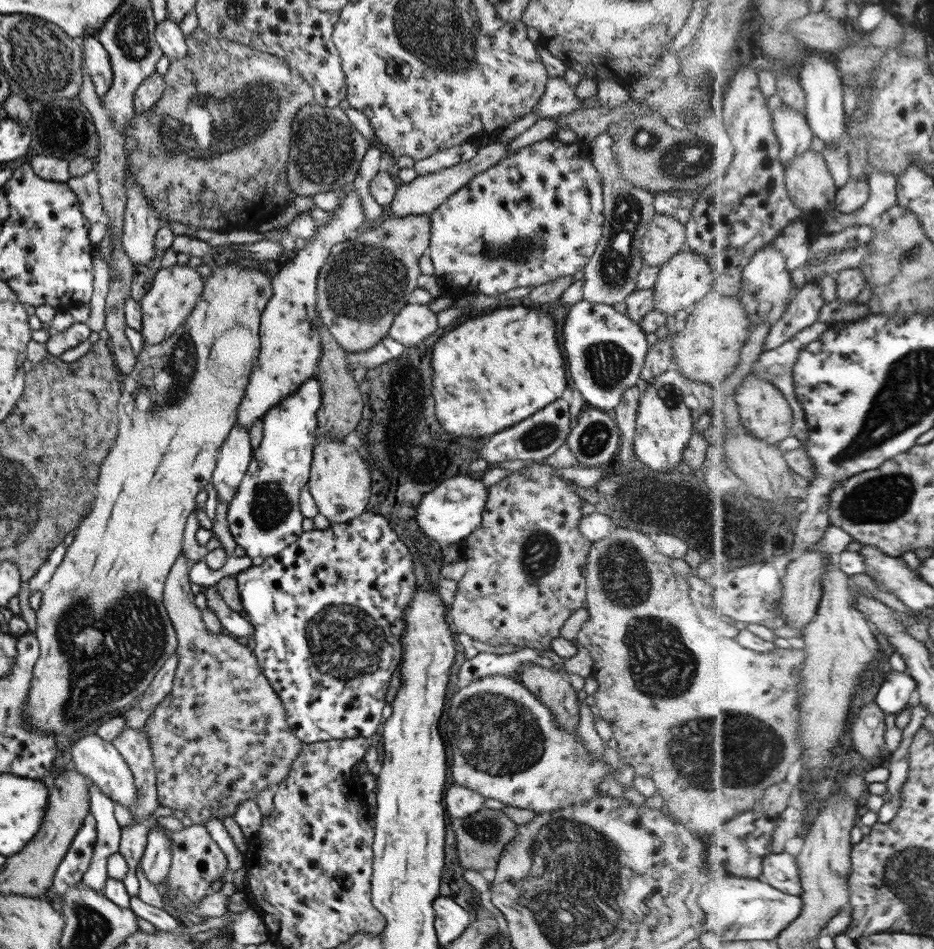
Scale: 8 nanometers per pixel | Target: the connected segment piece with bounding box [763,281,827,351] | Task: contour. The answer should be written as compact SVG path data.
M807 281L790 301L785 314L771 326L765 338L764 350L779 348L797 333L801 333L801 330L813 326L815 322L818 322L819 315L826 303L819 282Z

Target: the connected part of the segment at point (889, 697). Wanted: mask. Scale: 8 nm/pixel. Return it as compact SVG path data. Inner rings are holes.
M891 671L878 692L876 703L885 714L899 715L916 698L917 681L906 671Z

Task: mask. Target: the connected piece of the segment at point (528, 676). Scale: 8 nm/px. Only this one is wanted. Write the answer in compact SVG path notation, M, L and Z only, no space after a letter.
M525 665L518 670L517 680L547 709L562 730L574 732L579 720L576 692L558 672Z

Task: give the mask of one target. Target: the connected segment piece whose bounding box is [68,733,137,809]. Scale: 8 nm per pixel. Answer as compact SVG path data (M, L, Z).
M96 733L85 734L85 736L77 737L68 746L68 752L75 766L74 769L87 776L90 782L99 788L111 802L126 806L128 809L128 806L137 800L135 799L137 791L133 786L133 777L130 775L129 768L111 743L100 739Z

